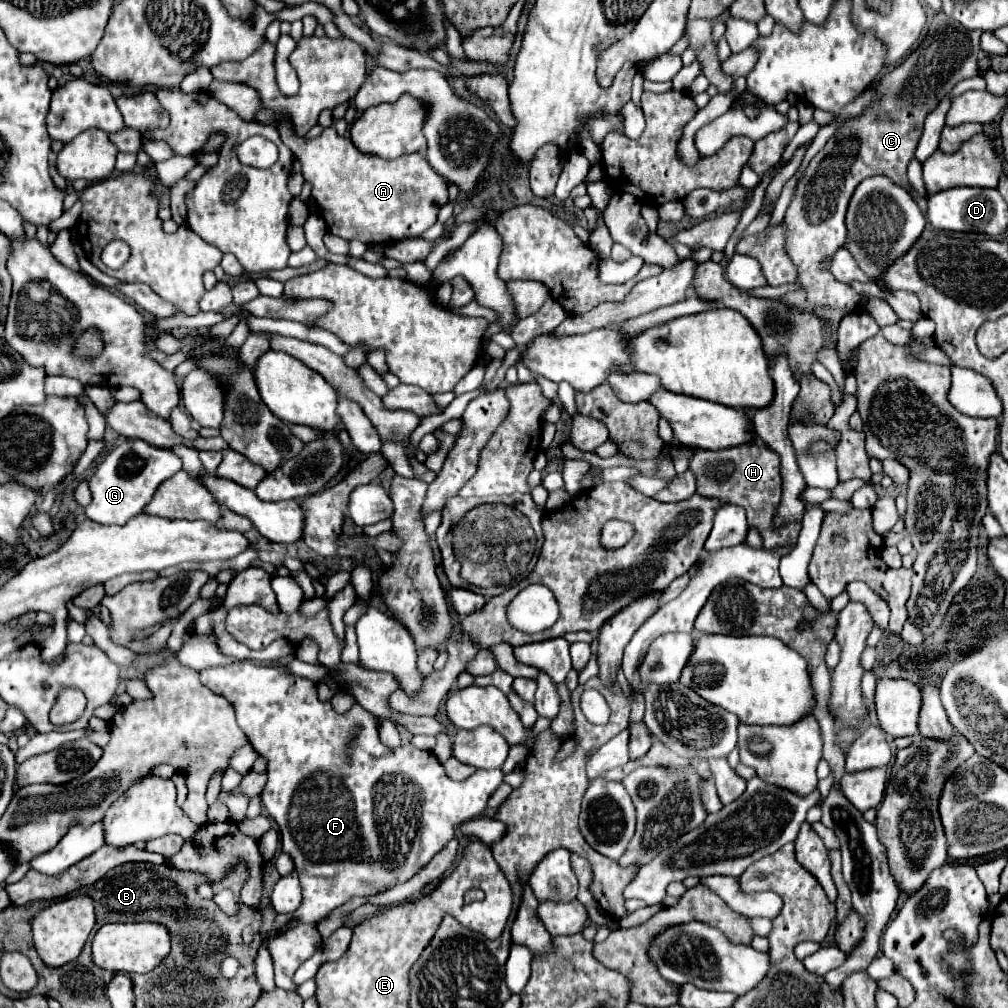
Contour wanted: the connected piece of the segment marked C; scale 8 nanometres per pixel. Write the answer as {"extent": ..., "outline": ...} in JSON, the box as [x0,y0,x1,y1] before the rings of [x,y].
{"extent":[783,13,981,389],"outline":[[[937,13],[921,45],[901,65],[889,69],[879,81],[879,91],[885,95],[885,111],[881,113],[881,109],[873,109],[857,119],[847,121],[827,141],[827,145],[811,159],[807,171],[801,175],[797,193],[785,213],[783,223],[789,227],[785,249],[799,267],[799,281],[807,287],[807,311],[813,311],[829,321],[827,331],[831,343],[819,351],[819,363],[831,371],[841,389],[845,375],[835,353],[837,327],[839,321],[859,305],[861,295],[837,281],[831,273],[821,271],[819,263],[823,257],[833,255],[845,245],[847,203],[855,187],[865,177],[883,173],[897,185],[907,187],[907,165],[915,157],[915,147],[923,131],[923,119],[961,79],[977,75],[977,55],[981,51],[979,37],[981,31],[969,31],[959,23],[955,29],[953,19],[949,19],[945,13]]]}

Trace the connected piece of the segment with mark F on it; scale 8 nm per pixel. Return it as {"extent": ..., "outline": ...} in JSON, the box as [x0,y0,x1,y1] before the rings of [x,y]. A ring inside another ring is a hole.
{"extent":[201,661,503,993],"outline":[[[235,661],[233,665],[201,671],[201,683],[213,693],[227,697],[235,709],[237,723],[253,749],[269,759],[269,779],[261,803],[279,825],[281,849],[293,859],[303,889],[299,909],[287,915],[275,915],[261,949],[257,951],[255,977],[261,985],[261,993],[275,989],[273,965],[267,949],[269,941],[279,933],[297,927],[301,921],[321,921],[353,897],[373,897],[409,881],[433,859],[433,855],[455,839],[455,823],[467,823],[485,813],[489,797],[503,781],[499,769],[475,771],[465,781],[453,781],[431,751],[421,751],[411,745],[397,747],[395,751],[385,747],[379,741],[379,721],[373,713],[365,711],[359,703],[353,703],[347,713],[333,711],[331,701],[319,699],[317,681],[291,675],[281,665]]]}

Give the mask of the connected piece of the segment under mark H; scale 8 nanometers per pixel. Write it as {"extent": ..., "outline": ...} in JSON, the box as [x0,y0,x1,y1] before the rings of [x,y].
{"extent":[689,445,801,549],"outline":[[[741,445],[721,451],[697,451],[689,463],[697,477],[697,493],[705,497],[719,497],[727,503],[737,503],[747,511],[749,525],[755,525],[763,537],[765,549],[797,545],[801,523],[787,525],[785,529],[771,529],[771,517],[781,499],[779,457],[765,445]]]}

